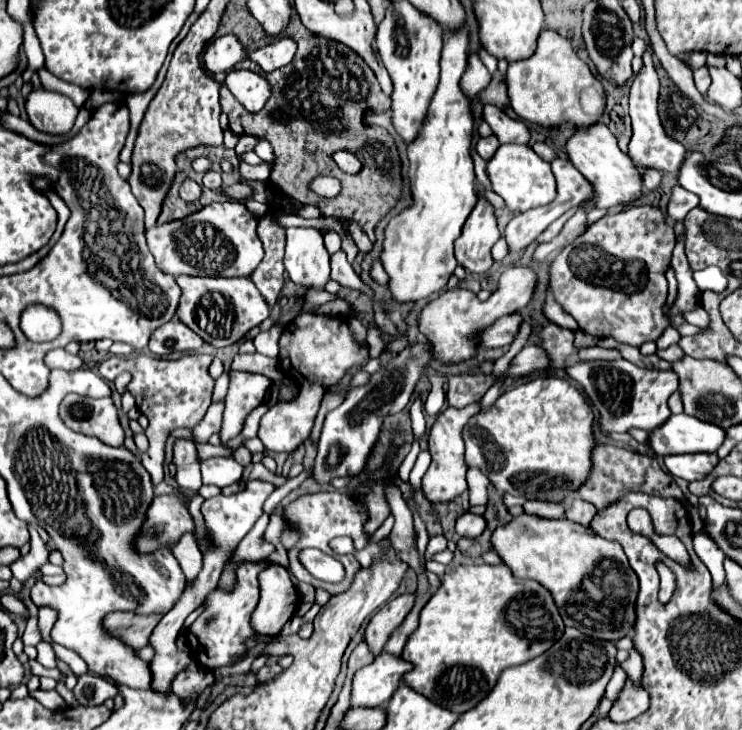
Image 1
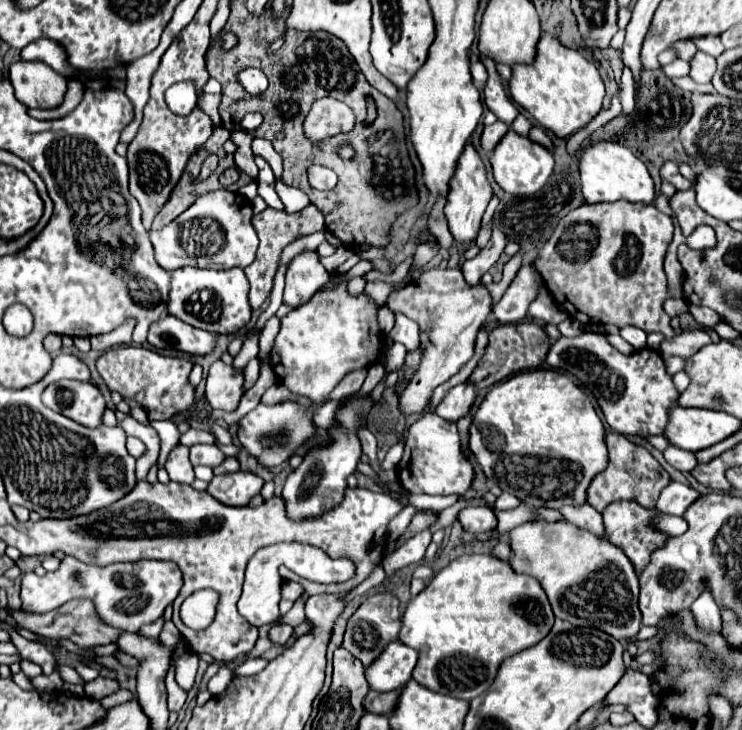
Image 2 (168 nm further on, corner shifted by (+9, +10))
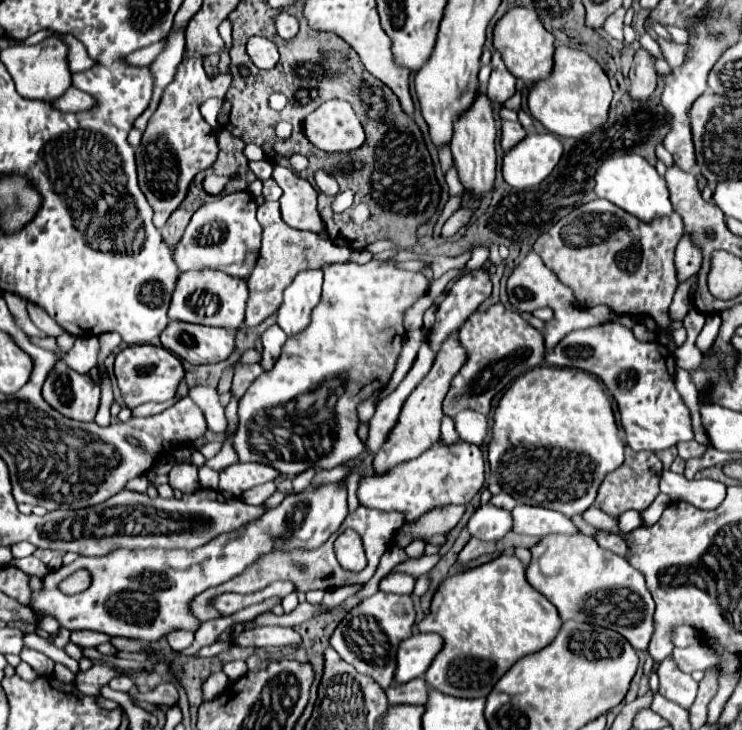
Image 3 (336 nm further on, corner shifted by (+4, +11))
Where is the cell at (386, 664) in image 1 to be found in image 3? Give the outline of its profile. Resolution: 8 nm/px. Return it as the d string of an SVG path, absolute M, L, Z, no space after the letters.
M415 632L411 638L403 640L399 644L397 652L397 682L409 682L413 678L419 678L427 672L435 656L443 648L443 638L439 634L429 632Z

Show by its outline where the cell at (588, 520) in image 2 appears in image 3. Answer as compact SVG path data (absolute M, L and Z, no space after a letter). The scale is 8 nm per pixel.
M599 532L595 540L597 540L597 544L599 544L601 548L611 550L611 552L623 556L623 558L627 556L627 544L625 544L625 540L623 540L621 536L617 536L617 534L613 534L613 532Z

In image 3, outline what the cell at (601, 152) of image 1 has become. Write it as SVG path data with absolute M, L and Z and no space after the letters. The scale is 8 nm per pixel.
M625 154L625 156L615 156L615 158L605 160L601 164L601 168L597 170L595 182L597 182L595 194L599 198L613 202L621 210L639 218L641 222L651 222L651 220L669 216L673 212L665 178L659 176L655 166L651 166L645 158L641 158L637 154Z

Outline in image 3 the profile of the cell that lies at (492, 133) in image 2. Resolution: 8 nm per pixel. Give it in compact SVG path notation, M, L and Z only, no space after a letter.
M509 120L503 122L503 134L501 134L501 146L503 146L503 150L513 148L525 136L527 136L527 132L525 132L525 128L519 122L509 122Z

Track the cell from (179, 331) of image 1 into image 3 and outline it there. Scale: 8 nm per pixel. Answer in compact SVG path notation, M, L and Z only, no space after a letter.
M175 320L163 330L161 344L189 364L215 364L231 356L235 348L235 332Z

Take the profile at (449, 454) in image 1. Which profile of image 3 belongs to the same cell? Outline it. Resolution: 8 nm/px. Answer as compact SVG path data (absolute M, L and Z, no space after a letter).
M443 442L431 446L419 458L409 464L401 464L383 476L367 476L359 480L357 500L365 508L375 508L383 512L401 512L405 522L417 522L425 512L447 506L447 504L467 504L483 486L483 454L479 446L459 442L447 446Z

